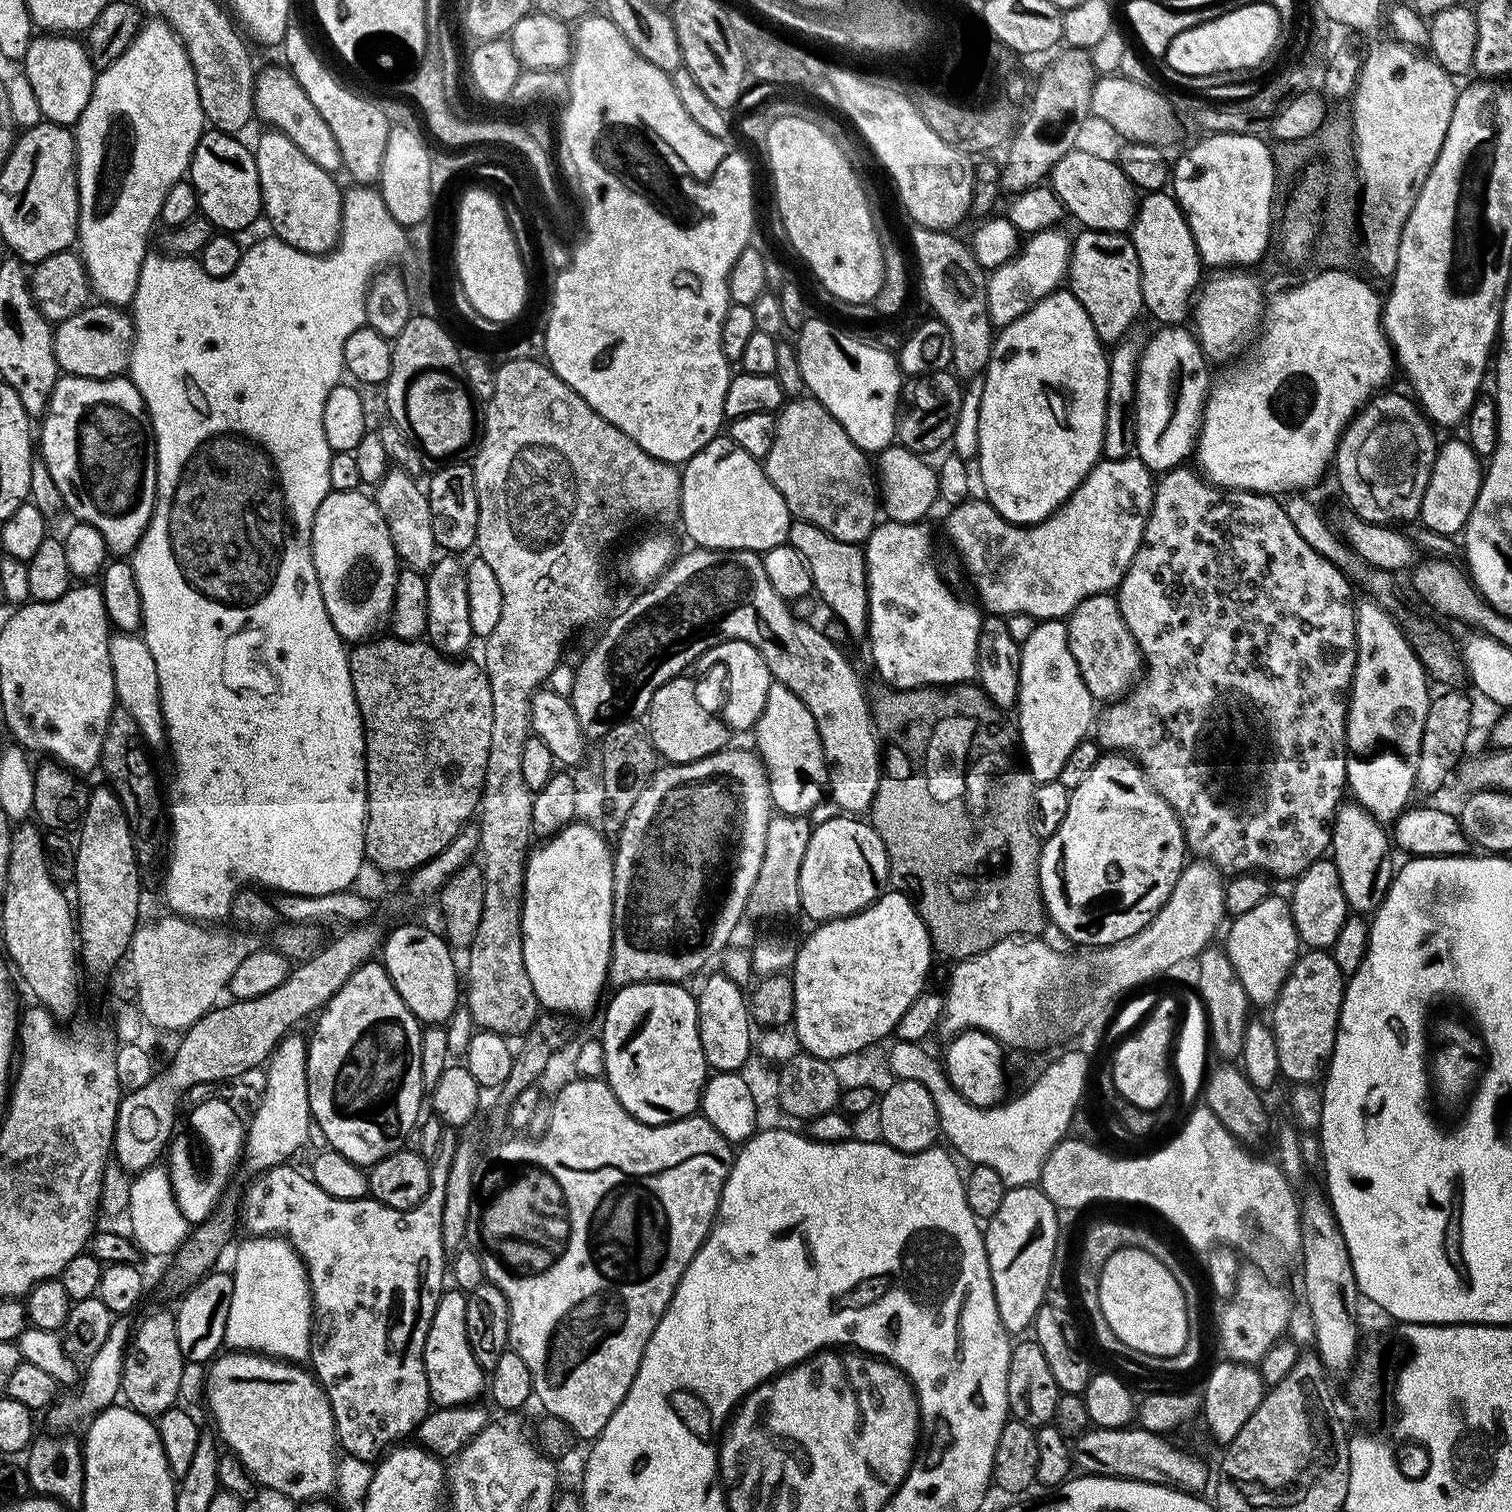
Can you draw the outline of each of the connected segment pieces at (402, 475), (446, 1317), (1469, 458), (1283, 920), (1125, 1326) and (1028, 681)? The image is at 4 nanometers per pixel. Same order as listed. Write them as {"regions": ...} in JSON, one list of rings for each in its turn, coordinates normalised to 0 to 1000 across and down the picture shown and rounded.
{"regions":[[[[257,309],[247,323],[247,330],[255,348],[258,351],[258,356],[262,362],[263,368],[269,375],[280,380],[285,376],[290,368],[290,360],[287,356],[287,348],[284,340],[283,326],[277,320],[278,318],[267,310]]],[[[296,853],[291,858],[286,870],[286,874],[280,888],[280,905],[283,909],[283,923],[286,929],[296,931],[309,929],[314,927],[317,921],[321,918],[321,907],[313,898],[310,887],[308,877],[308,855],[304,853]]],[[[970,290],[958,291],[954,293],[950,297],[950,306],[948,311],[946,315],[946,319],[943,323],[943,327],[940,331],[940,335],[938,337],[938,346],[942,346],[947,352],[950,352],[952,354],[960,354],[968,353],[971,348],[971,343],[975,337],[975,332],[978,332],[979,322],[981,318],[983,310],[980,306],[979,302],[977,302],[976,298],[974,297]]],[[[840,591],[837,595],[832,597],[832,599],[829,599],[829,602],[824,602],[824,604],[817,606],[814,610],[815,612],[812,614],[811,629],[816,639],[816,644],[819,646],[819,649],[821,649],[821,655],[824,655],[825,661],[829,665],[843,665],[845,660],[847,659],[847,655],[849,654],[849,651],[852,649],[854,640],[861,632],[860,618],[856,612],[854,597],[850,593],[849,595],[844,591]]],[[[739,825],[737,830],[732,835],[731,835],[730,839],[728,841],[728,860],[728,866],[730,870],[730,874],[733,876],[734,880],[737,880],[739,887],[741,890],[743,889],[746,892],[749,892],[750,894],[754,894],[755,897],[757,897],[778,897],[779,895],[787,888],[787,879],[786,878],[786,872],[784,872],[784,861],[783,860],[783,856],[782,853],[779,851],[779,848],[776,845],[776,843],[774,841],[771,837],[766,834],[766,833],[761,831],[759,828],[756,828],[754,825]]],[[[703,409],[700,410],[689,410],[687,411],[684,417],[684,419],[681,419],[681,422],[679,422],[679,425],[675,427],[675,462],[673,464],[673,472],[675,471],[675,489],[677,491],[677,500],[679,507],[683,512],[683,515],[686,519],[693,519],[695,516],[700,516],[702,512],[702,508],[705,507],[705,503],[708,501],[708,499],[710,499],[715,491],[720,486],[721,482],[724,479],[724,471],[722,474],[722,468],[724,464],[721,456],[718,456],[718,451],[716,451],[716,446],[713,443],[713,438],[710,438],[710,433],[708,433],[708,425],[706,424],[706,413]]]]}

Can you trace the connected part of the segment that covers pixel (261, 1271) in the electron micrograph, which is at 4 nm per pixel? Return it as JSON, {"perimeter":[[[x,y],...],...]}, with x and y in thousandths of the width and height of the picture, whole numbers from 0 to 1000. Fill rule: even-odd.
{"perimeter":[[[183,816],[167,817],[166,819],[164,819],[164,821],[163,821],[159,826],[157,827],[156,837],[153,837],[152,841],[153,842],[153,847],[155,848],[155,854],[152,858],[152,869],[149,872],[149,880],[148,880],[150,891],[153,893],[168,894],[179,897],[183,899],[187,899],[188,901],[203,900],[206,894],[206,880],[208,878],[208,871],[206,869],[206,850],[204,849],[204,839],[201,834],[198,833],[198,830],[196,829],[195,825],[190,822],[190,819],[186,819]]]}

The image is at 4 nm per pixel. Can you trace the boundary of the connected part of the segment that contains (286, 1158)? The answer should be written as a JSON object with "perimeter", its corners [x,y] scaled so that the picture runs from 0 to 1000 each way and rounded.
{"perimeter":[[[194,685],[188,685],[183,693],[181,694],[180,698],[176,704],[175,726],[172,727],[172,731],[166,736],[167,741],[164,741],[163,743],[160,770],[161,772],[164,772],[167,776],[171,776],[177,772],[191,769],[194,767],[192,765],[203,755],[204,748],[207,748],[208,746],[205,726],[204,726],[204,688],[202,686]]]}

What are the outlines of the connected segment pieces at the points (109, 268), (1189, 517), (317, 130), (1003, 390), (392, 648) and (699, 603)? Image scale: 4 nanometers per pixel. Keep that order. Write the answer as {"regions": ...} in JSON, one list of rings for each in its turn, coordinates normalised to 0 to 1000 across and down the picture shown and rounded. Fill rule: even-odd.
{"regions":[[[[108,12],[103,13],[99,14],[99,16],[97,14],[93,18],[93,22],[89,25],[89,28],[85,30],[84,34],[81,34],[72,45],[68,46],[64,50],[60,62],[60,67],[57,67],[57,73],[54,73],[53,79],[49,83],[49,89],[50,91],[50,125],[52,126],[52,136],[53,137],[52,149],[50,150],[52,169],[56,175],[56,182],[58,186],[60,195],[64,199],[73,202],[87,202],[91,189],[94,173],[99,167],[98,155],[101,153],[101,147],[104,147],[106,145],[106,137],[108,136],[110,127],[122,118],[124,110],[127,107],[127,103],[130,99],[130,95],[132,93],[132,89],[136,86],[134,67],[131,67],[131,57],[128,54],[128,46],[126,44],[126,38],[123,36],[122,29]]],[[[778,308],[767,315],[766,319],[763,323],[762,338],[759,340],[759,345],[757,349],[754,360],[737,392],[738,397],[739,398],[739,403],[742,406],[742,409],[745,411],[747,419],[750,421],[752,427],[754,429],[757,442],[751,452],[740,463],[737,463],[729,466],[730,472],[728,474],[727,472],[726,478],[724,481],[724,489],[728,493],[728,495],[735,496],[738,499],[745,499],[756,508],[761,521],[778,537],[778,540],[782,548],[785,563],[786,564],[790,563],[792,565],[790,567],[798,567],[804,572],[805,576],[809,580],[814,581],[832,576],[837,577],[838,579],[841,578],[843,579],[856,581],[861,579],[870,569],[874,568],[879,563],[881,557],[881,544],[884,541],[884,536],[886,536],[888,530],[890,528],[890,522],[892,521],[892,464],[894,459],[894,449],[896,448],[896,443],[897,442],[897,399],[896,399],[896,396],[894,397],[894,386],[889,382],[890,380],[887,376],[882,375],[877,369],[874,369],[874,366],[872,366],[872,364],[869,364],[866,361],[866,358],[864,358],[864,356],[861,356],[861,353],[858,353],[858,351],[856,351],[856,345],[853,345],[849,333],[843,327],[837,327],[835,325],[818,325],[815,324],[812,326],[812,331],[810,333],[804,333],[806,332],[808,328],[804,321],[797,319],[788,309],[786,309],[787,310],[783,309],[786,308]],[[812,459],[827,465],[829,468],[810,468],[808,470],[807,474],[803,474],[804,466],[808,461]],[[830,508],[831,512],[828,515],[827,511]],[[814,524],[818,524],[819,526],[821,526],[821,529],[813,529],[808,527],[809,526],[813,526]]],[[[190,44],[175,45],[169,48],[169,56],[167,60],[167,70],[170,80],[177,82],[178,85],[187,89],[208,107],[208,110],[213,110],[213,112],[222,114],[226,110],[224,94],[221,94],[221,89],[218,89],[218,83],[210,75],[208,67],[202,65],[202,60],[200,60],[198,55],[193,51]]],[[[699,192],[683,200],[674,210],[658,220],[650,251],[648,273],[646,275],[646,299],[648,301],[650,330],[669,347],[686,347],[704,334],[728,304],[733,263],[731,228],[724,218],[724,213],[721,213],[721,208],[716,205],[716,200],[706,192]]],[[[255,419],[252,423],[249,423],[241,422],[230,432],[234,462],[237,464],[237,470],[241,478],[241,503],[243,513],[243,544],[241,546],[241,560],[251,575],[257,578],[270,578],[282,569],[287,568],[303,551],[306,550],[308,545],[315,539],[317,524],[320,522],[321,515],[321,501],[324,501],[324,484],[327,483],[327,462],[323,445],[315,437],[314,439],[312,437],[297,435],[285,426],[278,423],[263,423],[259,419]]],[[[462,361],[458,362],[457,364],[458,365],[451,366],[450,364],[439,378],[425,390],[425,392],[427,392],[425,392],[424,394],[419,395],[419,397],[400,414],[399,419],[394,423],[394,427],[387,433],[386,437],[382,440],[381,448],[378,450],[377,462],[378,469],[387,487],[392,488],[392,487],[394,487],[394,488],[399,488],[405,479],[409,479],[411,476],[425,474],[427,472],[428,472],[429,468],[431,466],[431,462],[435,456],[447,447],[454,445],[456,444],[455,441],[456,441],[462,434],[465,435],[468,433],[472,427],[475,427],[481,423],[496,425],[496,427],[499,427],[504,433],[504,435],[507,435],[507,440],[511,444],[511,450],[514,452],[519,452],[522,456],[525,456],[525,459],[528,459],[528,462],[530,462],[533,470],[536,470],[536,472],[540,476],[542,490],[545,494],[545,504],[548,506],[548,515],[546,519],[549,522],[549,529],[550,526],[551,530],[550,530],[550,531],[558,538],[573,538],[575,535],[576,535],[577,528],[581,522],[581,517],[582,517],[582,511],[583,510],[583,495],[581,491],[579,483],[577,480],[577,469],[575,468],[575,458],[571,458],[571,452],[569,450],[568,446],[563,442],[563,438],[558,437],[558,433],[553,429],[553,426],[549,421],[544,421],[538,413],[534,413],[532,410],[528,410],[528,409],[521,403],[523,402],[522,397],[516,394],[515,390],[509,386],[509,382],[505,376],[505,371],[503,366],[491,364],[490,362],[464,362]]]]}

